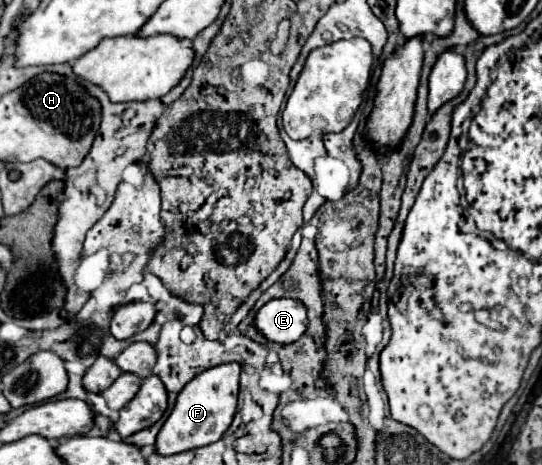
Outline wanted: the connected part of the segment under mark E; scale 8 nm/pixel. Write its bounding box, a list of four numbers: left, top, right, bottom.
[253,299,307,345]

